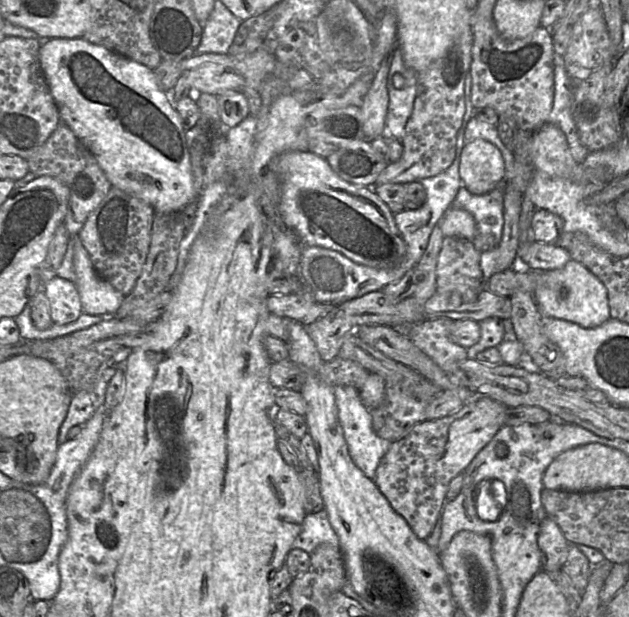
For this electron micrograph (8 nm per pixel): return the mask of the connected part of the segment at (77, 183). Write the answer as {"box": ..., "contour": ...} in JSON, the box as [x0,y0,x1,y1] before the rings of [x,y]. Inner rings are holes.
{"box":[27,120,112,236],"contour":[[[61,120],[45,143],[27,159],[27,163],[29,171],[36,177],[51,176],[68,188],[69,201],[64,225],[70,236],[78,235],[89,215],[112,187],[94,156]]]}

